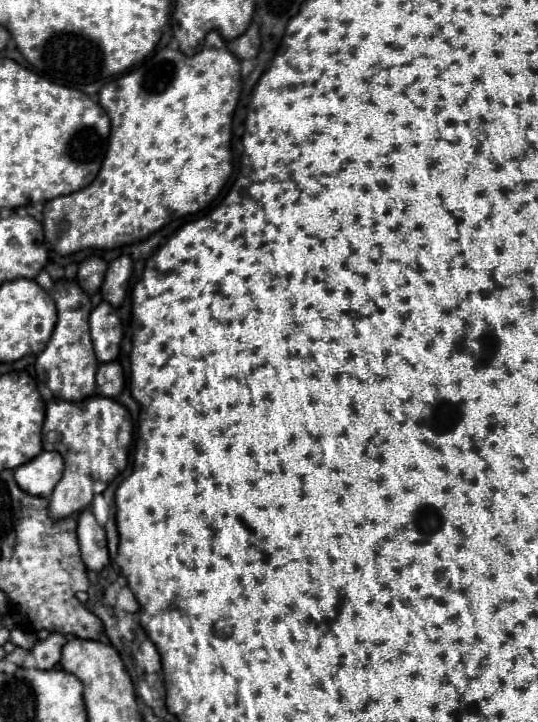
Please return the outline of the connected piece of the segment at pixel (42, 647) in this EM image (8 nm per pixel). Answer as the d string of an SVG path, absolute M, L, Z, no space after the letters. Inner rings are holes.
M50 634L46 640L38 640L32 646L32 656L36 658L36 666L40 670L50 670L60 662L62 646L66 644L66 636L62 634Z

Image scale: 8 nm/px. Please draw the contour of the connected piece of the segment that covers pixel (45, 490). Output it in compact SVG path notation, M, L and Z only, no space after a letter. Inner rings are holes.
M42 450L36 458L18 466L14 470L14 478L24 492L32 496L50 496L54 486L62 478L62 470L62 456L58 452Z

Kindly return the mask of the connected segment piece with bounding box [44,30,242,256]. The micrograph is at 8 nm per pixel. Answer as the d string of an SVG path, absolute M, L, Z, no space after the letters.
M216 30L206 36L204 48L190 58L180 50L162 48L138 68L108 82L98 96L100 106L112 120L110 146L98 178L90 186L44 204L44 236L52 250L68 256L84 248L108 250L126 246L146 240L174 218L204 210L220 194L232 172L232 116L240 90L240 62L230 54L226 40Z

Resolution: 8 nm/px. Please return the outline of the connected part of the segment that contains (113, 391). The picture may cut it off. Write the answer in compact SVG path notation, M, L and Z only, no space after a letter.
M102 362L98 366L96 374L96 392L108 398L116 398L122 392L124 386L124 376L122 376L122 366L114 362Z

